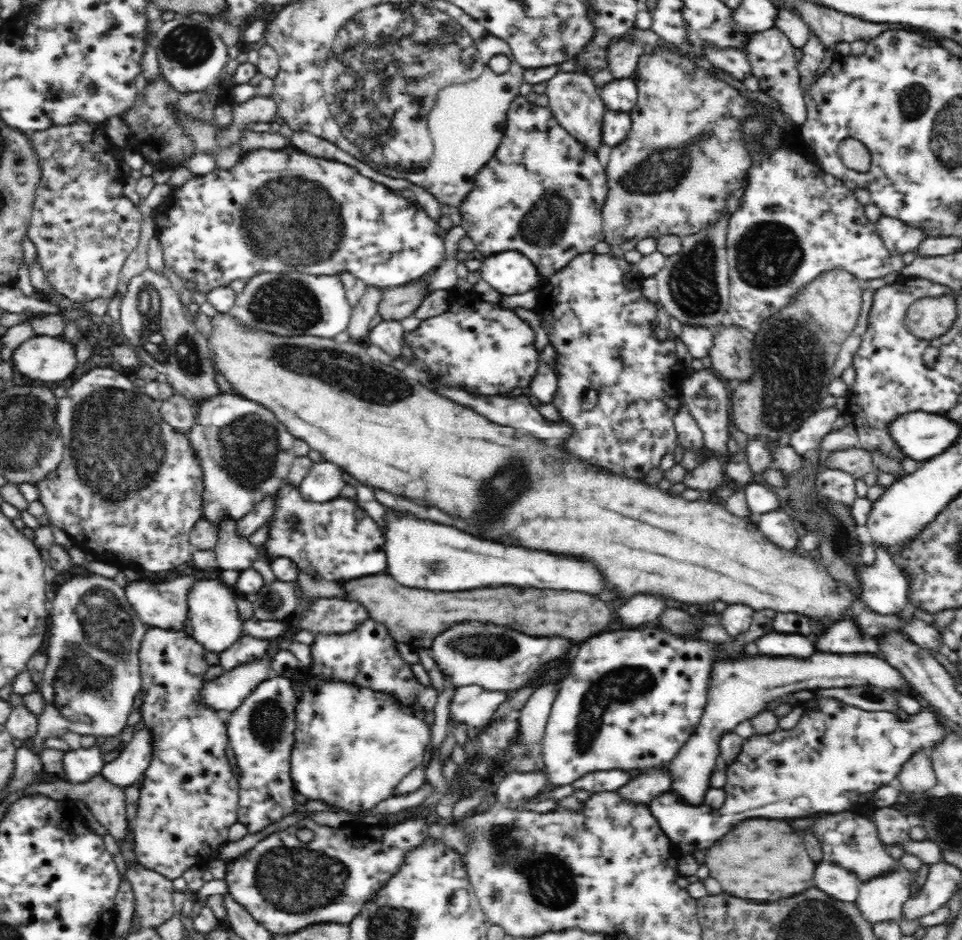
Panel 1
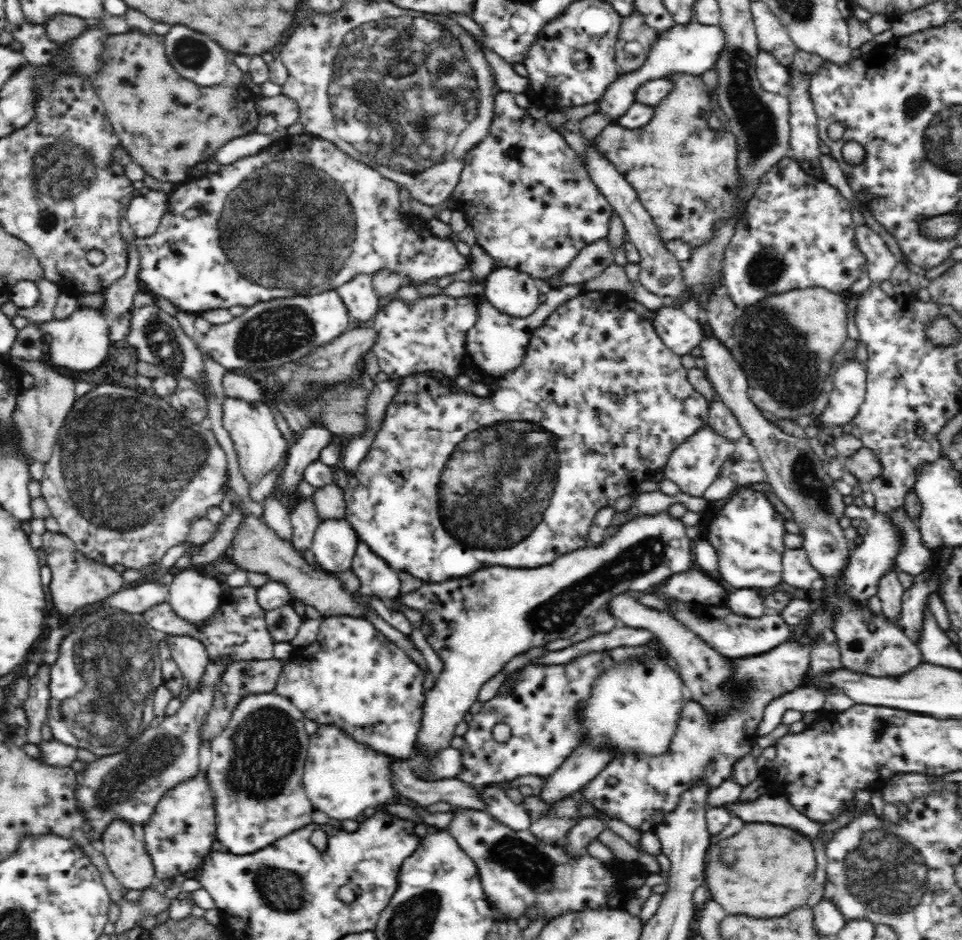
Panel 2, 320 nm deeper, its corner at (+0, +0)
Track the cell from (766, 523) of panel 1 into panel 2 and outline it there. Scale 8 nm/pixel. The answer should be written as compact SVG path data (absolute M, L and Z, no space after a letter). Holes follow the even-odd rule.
M786 549L782 557L782 578L793 589L810 591L812 582L822 578L820 571L814 568L804 549Z

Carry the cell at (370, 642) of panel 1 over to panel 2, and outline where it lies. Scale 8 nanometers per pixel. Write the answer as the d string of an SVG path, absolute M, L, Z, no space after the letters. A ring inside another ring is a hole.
M339 615L321 619L315 640L297 649L283 665L274 692L291 700L312 722L336 725L352 740L374 751L406 759L414 754L420 720L423 720L424 678L420 667L368 620Z

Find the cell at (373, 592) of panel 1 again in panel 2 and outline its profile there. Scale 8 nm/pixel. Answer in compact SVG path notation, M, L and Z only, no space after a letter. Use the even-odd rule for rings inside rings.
M245 514L240 528L234 532L231 542L233 554L230 558L239 568L250 572L261 572L270 576L272 581L285 584L291 595L299 599L305 605L314 606L323 618L339 615L349 615L352 617L364 617L362 607L360 607L360 597L350 595L340 579L334 577L320 569L314 569L308 563L308 557L296 552L292 543L278 536L272 527L266 524L262 516Z

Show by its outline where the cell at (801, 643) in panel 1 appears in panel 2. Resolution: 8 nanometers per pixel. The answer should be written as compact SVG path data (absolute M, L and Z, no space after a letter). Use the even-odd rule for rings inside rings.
M662 594L660 596L660 599L666 603L666 611L660 611L660 612L666 612L669 614L669 616L672 616L675 618L675 620L680 621L680 623L684 624L684 627L688 627L690 631L696 632L696 635L704 641L704 643L708 643L712 649L716 649L716 652L722 653L725 657L730 658L744 658L748 656L756 656L756 654L762 654L762 652L768 652L768 650L772 650L772 648L776 648L776 646L780 646L780 644L784 644L784 642L788 642L790 640L790 634L796 634L796 630L790 630L790 626L780 618L780 616L762 616L762 618L748 618L746 616L738 616L738 614L734 614L734 612L730 612L728 608L714 608L714 606L708 606L708 608L692 608L692 603L690 602L680 602L679 600L676 600L675 598L670 598L669 594L668 596L665 596L665 594Z

